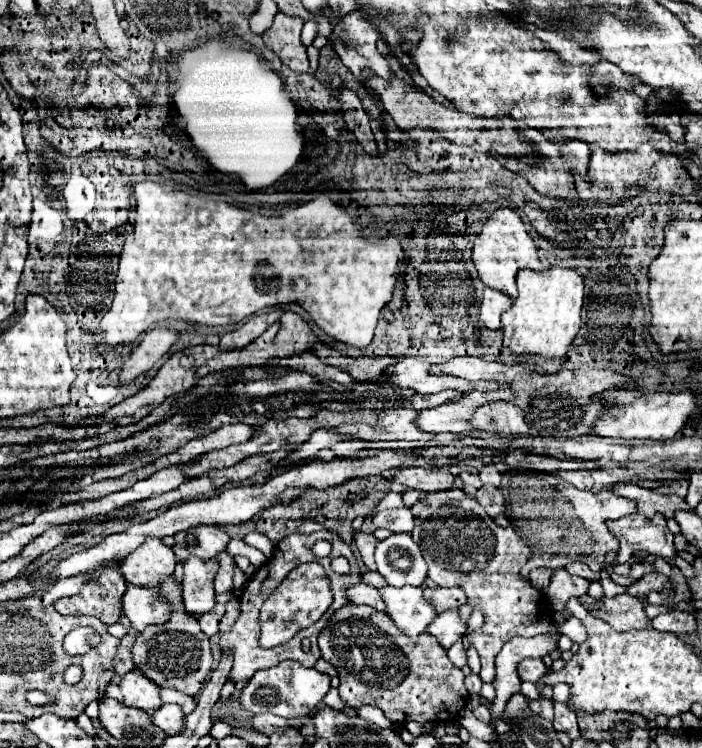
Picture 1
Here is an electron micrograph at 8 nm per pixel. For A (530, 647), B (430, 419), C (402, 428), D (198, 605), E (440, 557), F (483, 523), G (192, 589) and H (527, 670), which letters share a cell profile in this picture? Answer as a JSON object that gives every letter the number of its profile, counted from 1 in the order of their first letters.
{"A":1,"B":2,"C":3,"D":4,"E":5,"F":5,"G":4,"H":6}

